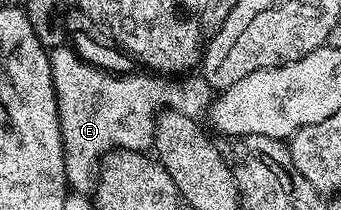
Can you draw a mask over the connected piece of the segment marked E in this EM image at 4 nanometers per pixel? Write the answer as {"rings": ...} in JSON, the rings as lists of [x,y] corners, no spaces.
{"rings":[[[65,45],[63,47],[51,48],[49,57],[50,73],[52,74],[52,85],[54,87],[54,93],[56,94],[56,108],[58,109],[58,117],[60,118],[60,132],[62,133],[62,145],[64,146],[64,176],[67,179],[69,188],[76,193],[89,194],[95,186],[95,176],[98,171],[98,164],[109,151],[141,151],[147,152],[149,148],[153,146],[154,136],[156,131],[156,110],[159,107],[173,107],[176,111],[181,111],[184,115],[200,115],[203,116],[207,112],[208,108],[212,105],[214,98],[214,92],[212,86],[206,82],[202,77],[196,77],[196,79],[188,79],[184,84],[176,83],[180,81],[169,82],[167,78],[157,77],[152,73],[143,73],[144,75],[136,75],[137,73],[109,73],[99,67],[95,67],[93,63],[88,63],[84,59],[80,58],[71,46]]]}

